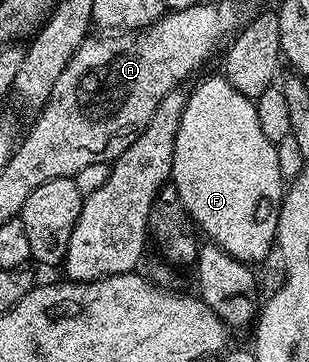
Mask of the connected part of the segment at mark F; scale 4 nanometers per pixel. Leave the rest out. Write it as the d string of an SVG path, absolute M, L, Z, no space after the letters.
M207 77L195 90L187 93L181 127L177 127L171 181L198 232L207 236L204 238L221 246L238 261L256 263L265 260L270 253L272 256L279 231L279 204L283 202L285 192L279 151L276 142L265 139L265 131L261 131L254 100L241 95L226 77Z

